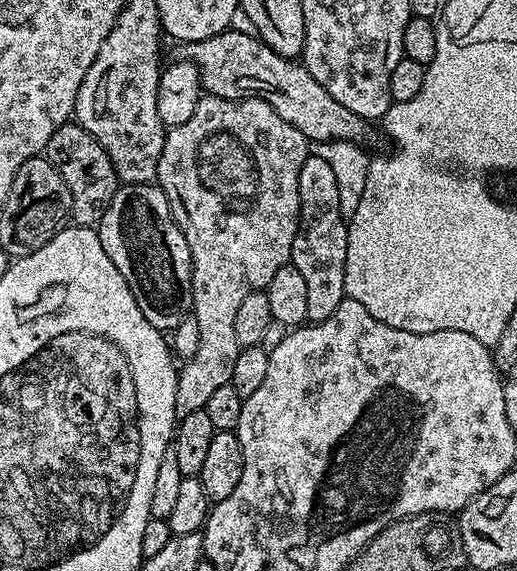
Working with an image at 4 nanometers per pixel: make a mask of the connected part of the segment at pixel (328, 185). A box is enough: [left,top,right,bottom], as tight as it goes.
[290,154,348,322]

